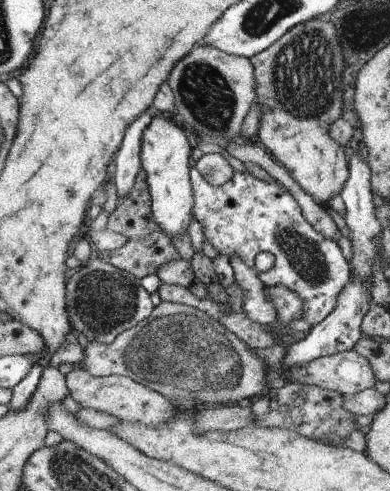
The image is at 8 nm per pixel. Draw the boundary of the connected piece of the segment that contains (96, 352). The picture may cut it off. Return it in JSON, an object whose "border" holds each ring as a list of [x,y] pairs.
{"border":[[[158,303],[148,318],[119,334],[109,345],[88,342],[81,368],[95,377],[120,375],[134,379],[178,404],[232,404],[260,397],[270,388],[267,364],[246,342],[196,307]]]}

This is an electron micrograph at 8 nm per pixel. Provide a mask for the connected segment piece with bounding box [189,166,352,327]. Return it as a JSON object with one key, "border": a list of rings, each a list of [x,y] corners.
{"border":[[[195,166],[191,167],[189,175],[194,193],[192,212],[194,218],[204,226],[205,239],[220,254],[225,254],[228,257],[238,256],[248,268],[254,268],[256,254],[271,252],[275,257],[274,265],[268,271],[257,272],[256,276],[265,286],[278,286],[280,284],[298,294],[306,306],[302,317],[312,327],[322,322],[322,319],[336,308],[338,296],[344,290],[342,286],[346,286],[346,282],[352,280],[350,263],[344,258],[338,243],[326,238],[318,230],[314,230],[314,226],[304,218],[300,204],[290,193],[284,192],[280,188],[280,184],[276,184],[276,182],[264,182],[250,173],[234,171],[234,176],[224,186],[212,186],[205,181],[205,178],[202,178]]]}

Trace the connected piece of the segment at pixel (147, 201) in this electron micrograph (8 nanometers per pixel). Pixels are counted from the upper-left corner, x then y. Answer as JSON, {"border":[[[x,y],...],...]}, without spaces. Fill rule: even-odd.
{"border":[[[139,170],[134,188],[122,200],[117,200],[116,210],[108,217],[107,229],[117,232],[126,239],[124,246],[110,253],[109,263],[116,268],[134,274],[142,279],[148,274],[156,274],[160,266],[168,264],[170,260],[178,260],[180,254],[172,244],[170,236],[162,232],[162,228],[154,222],[152,216],[152,200],[147,184],[145,170]]]}

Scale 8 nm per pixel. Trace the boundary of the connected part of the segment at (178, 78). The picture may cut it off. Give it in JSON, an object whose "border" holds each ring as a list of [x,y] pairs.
{"border":[[[196,45],[174,65],[167,82],[174,94],[177,121],[209,141],[233,141],[256,101],[254,67],[250,59],[230,55],[214,46]]]}

